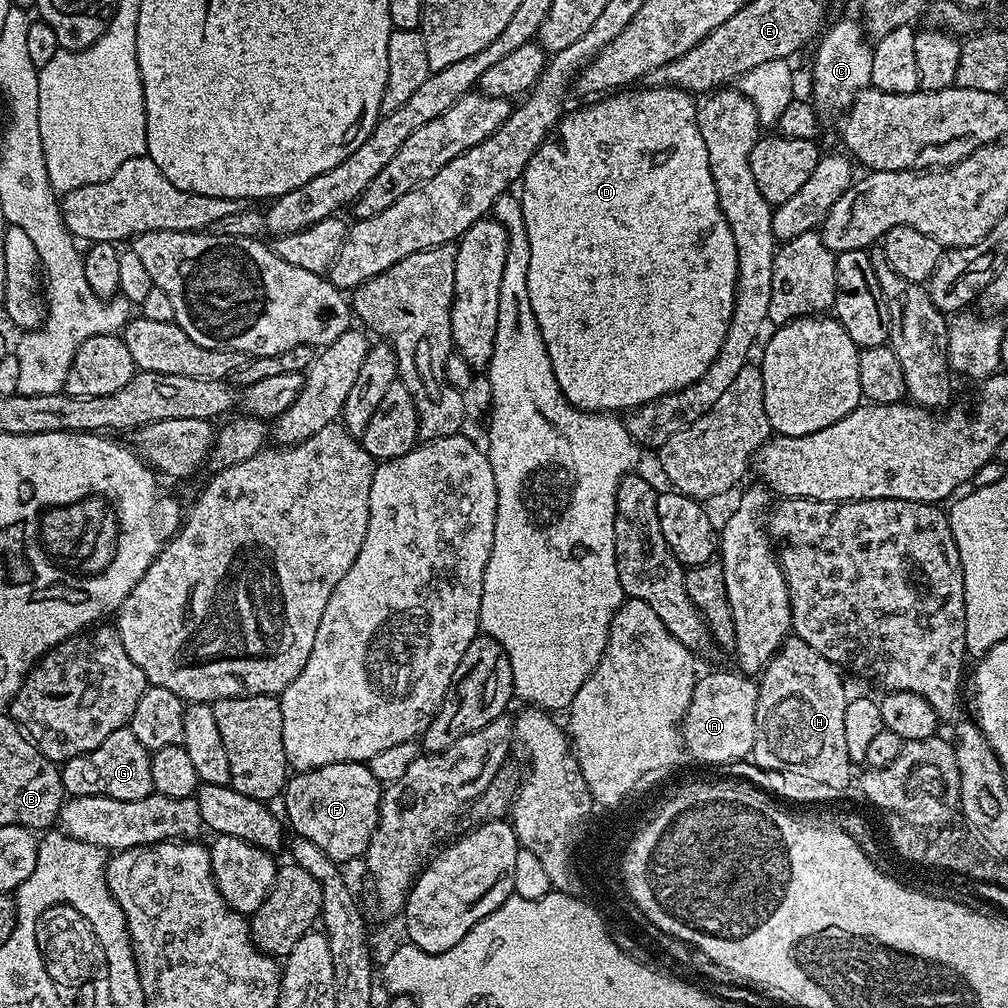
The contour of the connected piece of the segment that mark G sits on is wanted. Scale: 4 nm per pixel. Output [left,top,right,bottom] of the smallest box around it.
[60,727,153,800]

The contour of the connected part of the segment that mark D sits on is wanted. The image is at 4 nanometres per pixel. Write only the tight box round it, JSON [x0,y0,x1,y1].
[518,86,738,414]

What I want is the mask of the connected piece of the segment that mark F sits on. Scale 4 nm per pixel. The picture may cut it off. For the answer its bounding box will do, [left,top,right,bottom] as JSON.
[282,763,382,866]

